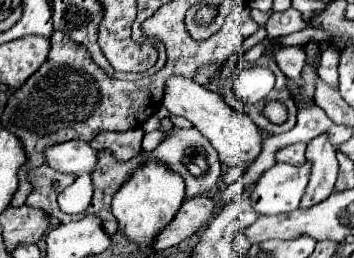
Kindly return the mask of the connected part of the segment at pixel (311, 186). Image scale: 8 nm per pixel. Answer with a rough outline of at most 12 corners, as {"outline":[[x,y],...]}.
{"outline":[[328,133],[308,143],[314,173],[300,208],[334,191],[338,159]]}

